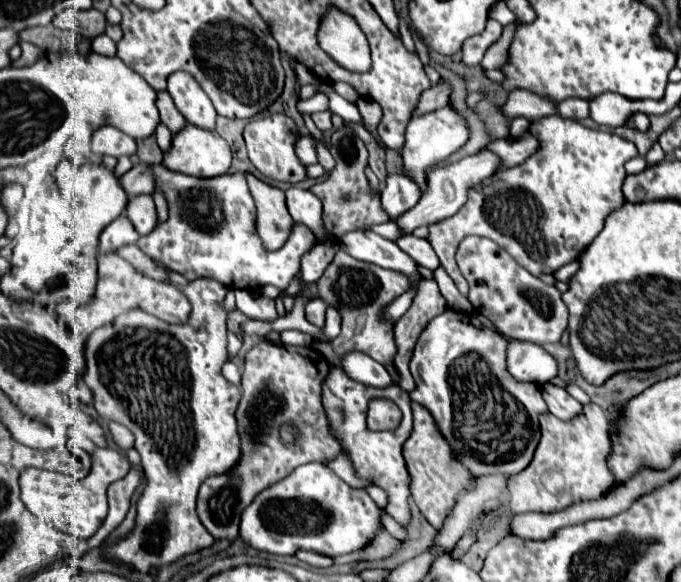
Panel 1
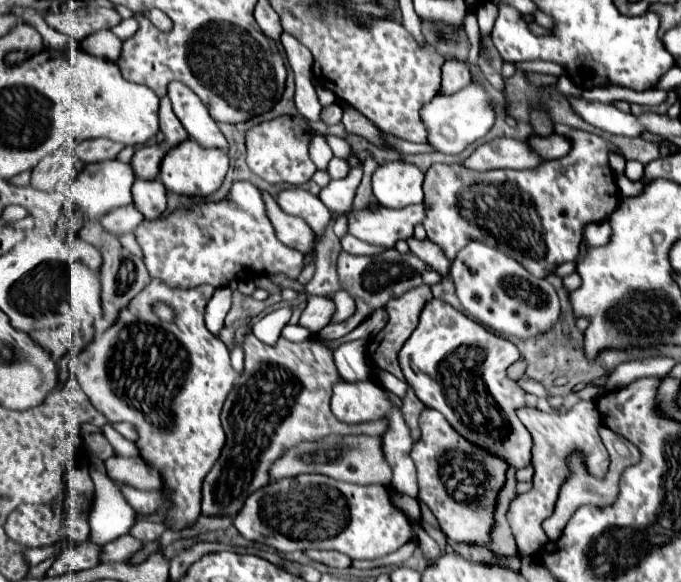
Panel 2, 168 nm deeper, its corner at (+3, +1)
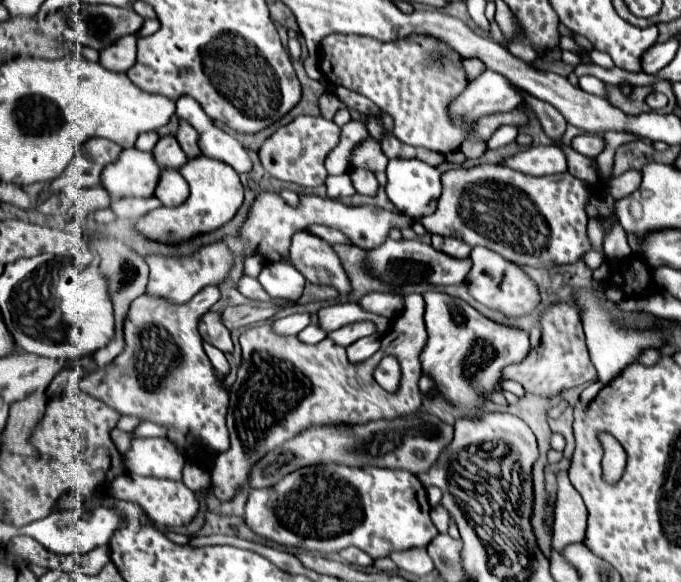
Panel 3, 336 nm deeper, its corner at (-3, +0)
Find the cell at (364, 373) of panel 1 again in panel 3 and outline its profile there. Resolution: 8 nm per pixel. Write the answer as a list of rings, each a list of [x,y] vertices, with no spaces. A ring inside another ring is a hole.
[[[372,334],[368,338],[360,338],[356,340],[354,344],[350,344],[346,350],[348,350],[348,358],[350,362],[364,362],[366,358],[370,358],[376,350],[380,348],[380,336],[378,334]]]

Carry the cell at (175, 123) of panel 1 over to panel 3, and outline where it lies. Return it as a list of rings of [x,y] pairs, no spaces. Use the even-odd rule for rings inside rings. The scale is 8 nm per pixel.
[[[180,120],[180,130],[176,134],[176,140],[180,142],[180,146],[188,158],[196,158],[202,154],[198,148],[198,132],[184,120]]]

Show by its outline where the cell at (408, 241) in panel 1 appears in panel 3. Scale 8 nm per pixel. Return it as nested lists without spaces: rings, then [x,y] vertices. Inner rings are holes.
[[[432,234],[432,246],[436,250],[446,252],[446,254],[456,256],[456,258],[466,258],[472,252],[472,246],[470,244],[464,244],[458,238],[444,238],[444,236],[438,236],[438,234]]]

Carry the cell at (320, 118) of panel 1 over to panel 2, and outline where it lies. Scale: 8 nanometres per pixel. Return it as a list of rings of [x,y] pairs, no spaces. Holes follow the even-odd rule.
[[[330,105],[330,107],[322,109],[320,119],[322,119],[326,125],[336,125],[336,123],[340,123],[340,119],[342,119],[342,107],[340,107],[340,105]]]

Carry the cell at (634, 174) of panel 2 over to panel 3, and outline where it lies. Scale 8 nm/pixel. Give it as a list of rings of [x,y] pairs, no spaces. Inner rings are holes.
[[[632,170],[632,172],[628,172],[628,174],[622,174],[622,176],[618,176],[618,178],[614,178],[612,182],[610,182],[610,194],[618,200],[618,198],[624,198],[624,196],[628,196],[628,194],[632,194],[632,190],[636,190],[638,186],[640,186],[640,180],[642,180],[642,176],[640,176],[640,172],[636,172],[636,170]]]

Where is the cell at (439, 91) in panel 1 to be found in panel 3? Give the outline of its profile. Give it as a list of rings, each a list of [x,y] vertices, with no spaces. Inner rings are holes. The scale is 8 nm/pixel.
[[[468,58],[468,60],[464,60],[464,70],[466,70],[466,74],[468,74],[468,80],[474,80],[476,76],[480,76],[480,74],[486,70],[486,66],[484,66],[480,60]]]

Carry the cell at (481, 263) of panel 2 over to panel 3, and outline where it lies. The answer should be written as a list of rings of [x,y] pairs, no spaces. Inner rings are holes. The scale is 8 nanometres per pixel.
[[[476,246],[470,254],[470,258],[474,264],[466,278],[466,286],[480,304],[500,310],[506,316],[526,316],[536,308],[536,304],[540,302],[540,292],[538,292],[536,284],[516,264],[508,262],[506,258],[498,256],[496,252],[492,252],[484,246]]]

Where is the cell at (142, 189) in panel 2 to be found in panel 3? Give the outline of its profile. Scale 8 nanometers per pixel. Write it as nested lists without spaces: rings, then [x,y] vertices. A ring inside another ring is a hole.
[[[162,170],[154,196],[160,198],[164,206],[180,206],[188,198],[188,184],[178,170]]]

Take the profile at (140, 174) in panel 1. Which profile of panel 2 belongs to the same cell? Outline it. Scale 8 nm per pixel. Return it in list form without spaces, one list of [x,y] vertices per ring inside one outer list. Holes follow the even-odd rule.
[[[154,145],[154,147],[142,147],[134,153],[132,157],[132,171],[136,175],[136,179],[156,179],[158,171],[160,171],[160,161],[166,155],[166,147],[164,145]]]

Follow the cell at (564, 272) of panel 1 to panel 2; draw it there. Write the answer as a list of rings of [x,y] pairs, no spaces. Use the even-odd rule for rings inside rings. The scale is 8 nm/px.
[[[608,221],[598,223],[598,225],[588,225],[584,229],[584,241],[580,243],[580,257],[576,261],[580,263],[590,247],[604,245],[604,243],[608,243],[608,239],[610,239],[610,225],[608,225]]]

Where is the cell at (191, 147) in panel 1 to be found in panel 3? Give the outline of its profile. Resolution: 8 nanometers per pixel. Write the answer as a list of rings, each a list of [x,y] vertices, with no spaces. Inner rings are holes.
[[[198,156],[194,160],[188,160],[180,168],[180,174],[190,184],[188,200],[176,208],[152,210],[152,212],[148,212],[148,216],[136,218],[132,222],[132,228],[140,236],[160,242],[160,244],[182,244],[198,234],[206,234],[206,232],[214,232],[214,230],[222,228],[240,210],[240,206],[244,202],[244,186],[240,182],[238,172],[232,166],[228,166],[220,160],[214,160],[214,158]]]

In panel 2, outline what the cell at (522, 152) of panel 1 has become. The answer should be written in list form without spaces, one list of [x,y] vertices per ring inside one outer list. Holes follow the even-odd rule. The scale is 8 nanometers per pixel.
[[[532,133],[526,139],[526,143],[530,143],[530,147],[534,147],[534,151],[538,151],[538,155],[542,155],[542,159],[558,159],[570,151],[570,141],[556,133],[546,135],[546,137]]]

